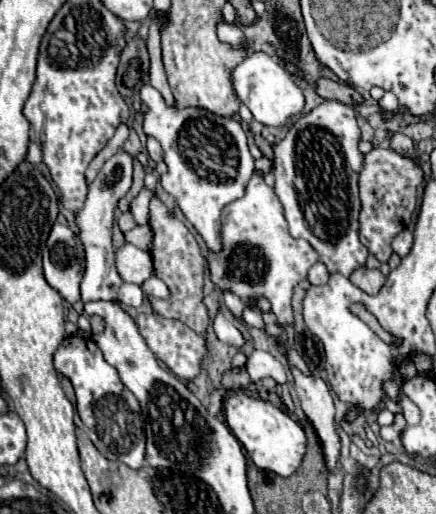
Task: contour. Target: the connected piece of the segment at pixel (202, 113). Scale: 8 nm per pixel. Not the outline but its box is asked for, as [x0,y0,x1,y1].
[140,86,254,252]

